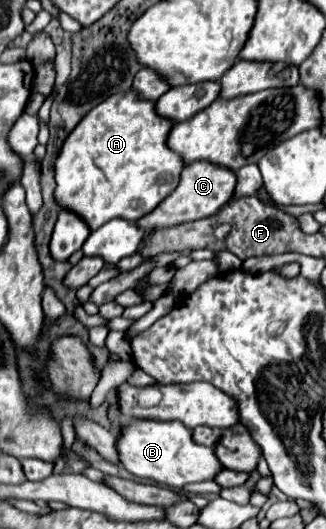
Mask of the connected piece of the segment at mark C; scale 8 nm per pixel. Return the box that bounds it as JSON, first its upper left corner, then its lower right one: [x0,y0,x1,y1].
[138,160,236,232]

